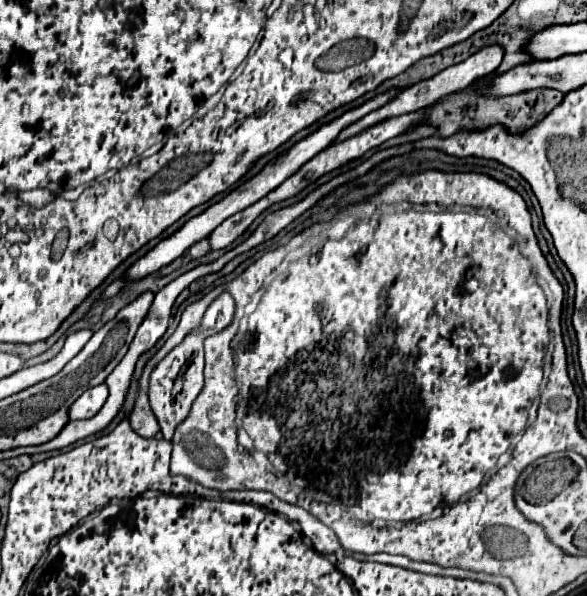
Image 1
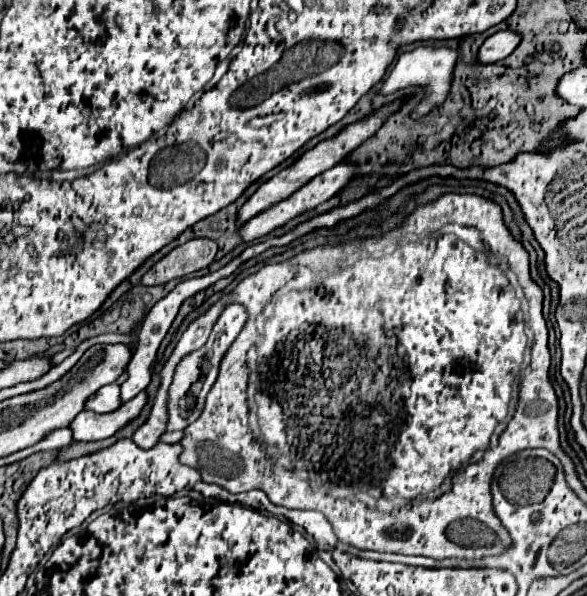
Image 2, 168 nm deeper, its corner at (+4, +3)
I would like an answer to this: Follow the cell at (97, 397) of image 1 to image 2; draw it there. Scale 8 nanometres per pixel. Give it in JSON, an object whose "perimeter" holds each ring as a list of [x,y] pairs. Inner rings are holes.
{"perimeter":[[[109,384],[105,388],[101,388],[97,394],[91,396],[91,400],[87,400],[87,410],[93,410],[93,412],[101,412],[101,414],[107,414],[107,412],[113,412],[121,406],[121,396],[119,396],[119,386],[117,384]]]}

